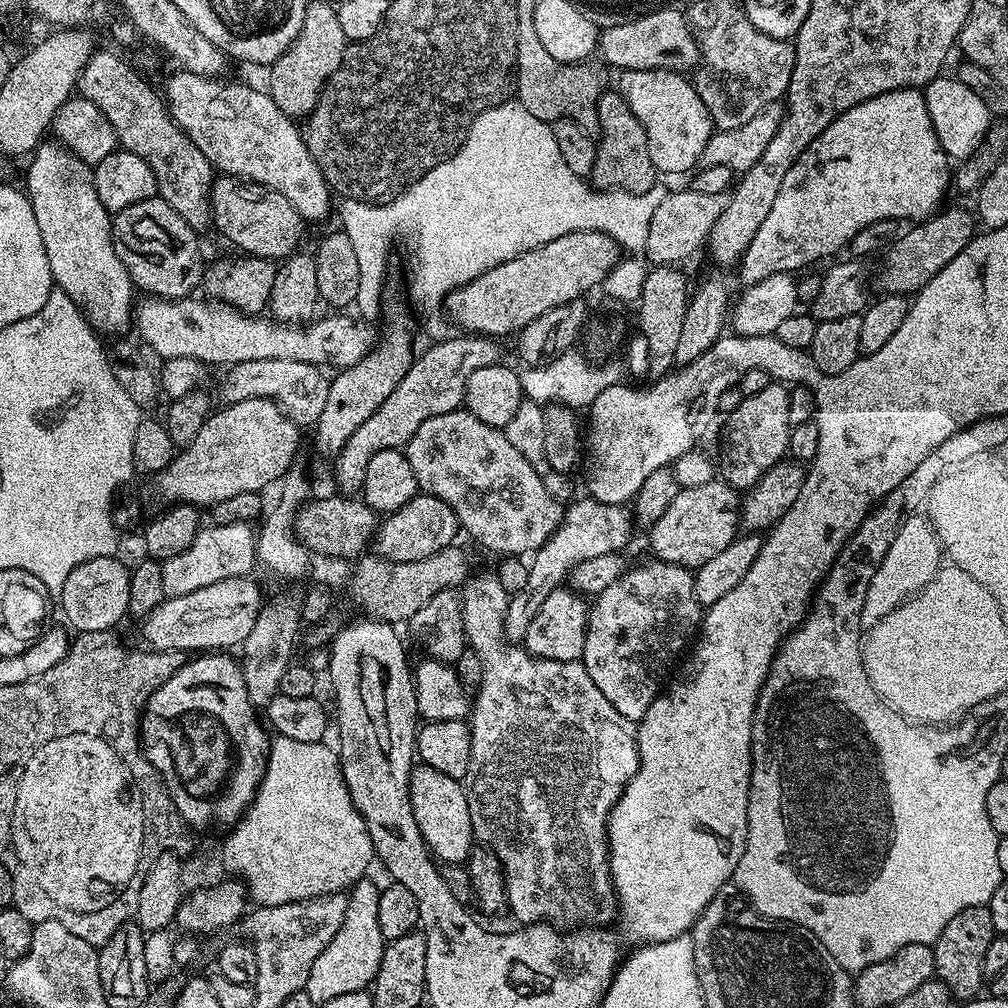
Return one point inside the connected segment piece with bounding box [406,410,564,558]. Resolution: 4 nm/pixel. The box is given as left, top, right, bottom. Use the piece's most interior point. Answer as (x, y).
(500, 499)

